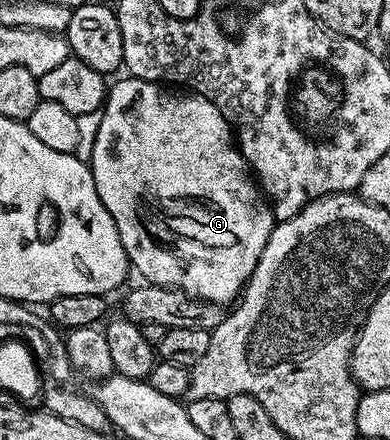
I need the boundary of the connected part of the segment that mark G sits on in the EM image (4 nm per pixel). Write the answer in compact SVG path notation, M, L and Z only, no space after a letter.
M129 75L119 76L118 79L115 85L113 82L109 86L106 104L100 110L100 131L96 131L96 143L92 147L88 164L90 174L94 176L96 191L100 195L100 203L104 203L108 215L112 215L116 223L116 231L120 231L120 243L124 243L124 251L128 255L133 272L139 273L142 276L141 280L151 285L178 289L181 293L198 298L199 301L211 301L213 305L229 306L229 301L233 302L246 288L246 283L250 280L252 271L268 243L268 235L274 230L276 222L271 202L264 196L259 182L252 176L250 164L242 158L242 151L236 144L230 124L207 97L189 91L170 91L174 93L166 93L162 97L161 91L158 90L161 88L153 81Z

